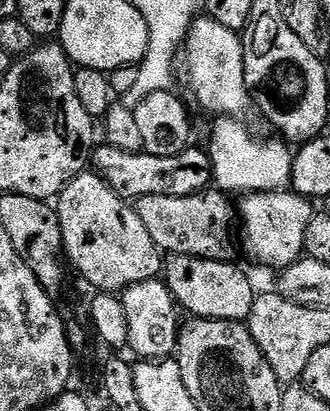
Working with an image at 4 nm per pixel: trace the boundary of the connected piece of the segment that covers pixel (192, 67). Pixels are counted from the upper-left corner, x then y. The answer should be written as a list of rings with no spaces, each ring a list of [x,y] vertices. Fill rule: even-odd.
[[[201,18],[192,24],[192,29],[188,32],[188,38],[182,49],[182,72],[183,75],[184,72],[188,75],[188,86],[192,90],[193,96],[196,98],[197,106],[204,112],[220,112],[216,114],[227,114],[232,118],[240,118],[245,115],[243,112],[246,111],[248,107],[253,107],[254,97],[252,93],[248,91],[248,83],[244,77],[244,42],[241,33],[230,30],[226,26],[222,26],[222,22],[214,22],[210,18]]]

